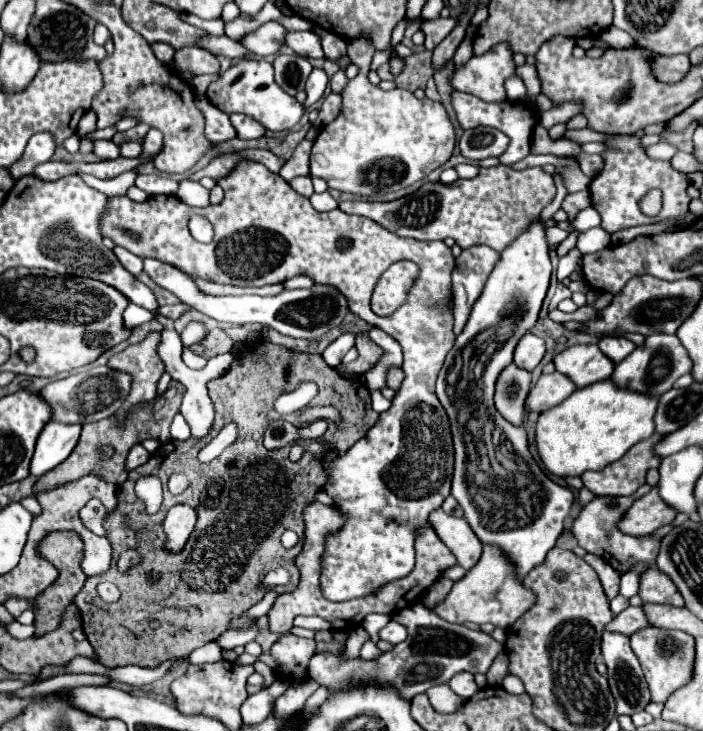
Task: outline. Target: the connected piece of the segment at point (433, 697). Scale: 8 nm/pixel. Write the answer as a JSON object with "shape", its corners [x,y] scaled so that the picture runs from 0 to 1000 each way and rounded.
{"shape":[[[637,936],[617,938],[615,944],[606,947],[606,952],[609,952],[615,969],[617,969],[620,974],[632,974],[632,977],[649,974],[649,971],[660,963],[660,958],[657,958],[654,952],[649,952],[649,949],[640,944]]]}

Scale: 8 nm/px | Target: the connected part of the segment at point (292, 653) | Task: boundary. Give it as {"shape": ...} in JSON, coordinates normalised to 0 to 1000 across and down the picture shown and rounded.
{"shape":[[[410,865],[390,878],[384,895],[398,908],[395,927],[410,933],[430,933],[438,922],[438,906],[447,895],[447,876],[424,873]]]}

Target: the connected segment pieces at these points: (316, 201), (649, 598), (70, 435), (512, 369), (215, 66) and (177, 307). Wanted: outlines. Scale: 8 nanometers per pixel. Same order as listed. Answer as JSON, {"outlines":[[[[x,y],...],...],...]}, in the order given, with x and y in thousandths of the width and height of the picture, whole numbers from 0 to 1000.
{"outlines":[[[[458,263],[458,265],[444,265],[441,268],[441,279],[452,287],[452,290],[467,290],[467,287],[475,287],[481,282],[481,276],[467,265],[467,263]]],[[[922,777],[913,785],[910,793],[910,818],[916,824],[936,824],[936,826],[956,826],[956,829],[973,829],[973,821],[967,818],[967,810],[962,807],[962,799],[936,777]]],[[[68,577],[54,596],[51,618],[43,635],[43,646],[57,654],[68,643],[80,640],[91,632],[114,599],[114,580],[91,580],[91,577]]],[[[731,495],[711,509],[706,523],[703,555],[731,583],[743,583],[745,550],[754,536],[754,509],[740,506]]],[[[256,66],[248,74],[248,88],[253,96],[267,96],[273,101],[310,101],[313,85],[304,74],[284,66]]],[[[248,416],[248,419],[230,419],[230,421],[228,421],[228,430],[230,430],[230,432],[236,432],[236,435],[250,438],[250,435],[256,435],[259,430],[265,430],[267,424],[273,424],[273,421],[259,419],[259,416]]]]}

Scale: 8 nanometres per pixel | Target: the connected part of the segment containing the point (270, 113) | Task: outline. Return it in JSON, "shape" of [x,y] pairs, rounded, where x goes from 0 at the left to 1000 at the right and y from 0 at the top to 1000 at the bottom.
{"shape":[[[358,79],[339,82],[333,90],[316,98],[310,109],[302,112],[302,118],[296,118],[293,134],[321,156],[341,153],[341,156],[364,161],[384,181],[401,181],[401,178],[415,175],[432,156],[430,142],[424,142],[413,129],[407,129],[390,112],[387,88],[378,82],[358,82]]]}

